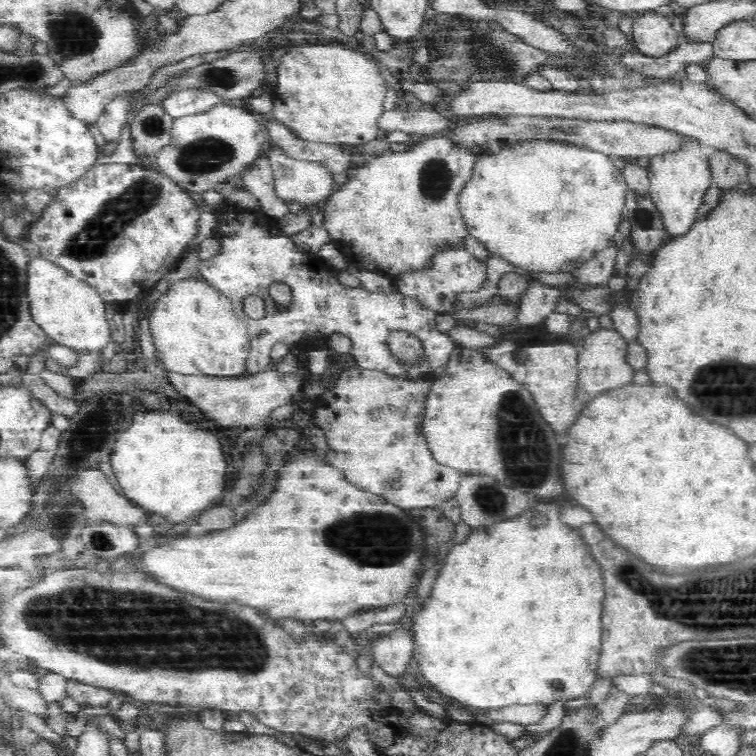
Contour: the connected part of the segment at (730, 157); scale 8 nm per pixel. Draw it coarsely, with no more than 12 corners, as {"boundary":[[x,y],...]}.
{"boundary":[[726,151],[709,158],[719,189],[748,184],[749,165]]}

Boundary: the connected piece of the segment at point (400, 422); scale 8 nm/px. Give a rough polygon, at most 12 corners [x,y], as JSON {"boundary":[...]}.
{"boundary":[[342,371],[316,398],[322,463],[407,511],[462,473],[423,433],[430,382]]}

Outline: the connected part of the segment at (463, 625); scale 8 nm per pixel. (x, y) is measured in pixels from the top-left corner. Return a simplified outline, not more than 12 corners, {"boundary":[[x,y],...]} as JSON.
{"boundary":[[556,502],[471,528],[413,619],[474,708],[586,697],[603,568]]}

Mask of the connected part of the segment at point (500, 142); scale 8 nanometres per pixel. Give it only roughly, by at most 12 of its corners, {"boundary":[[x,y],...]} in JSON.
{"boundary":[[484,116],[443,136],[474,157],[572,144],[613,159],[656,156],[681,136],[626,121]]}

